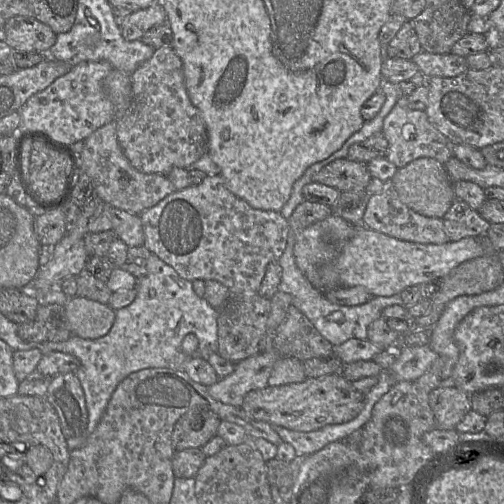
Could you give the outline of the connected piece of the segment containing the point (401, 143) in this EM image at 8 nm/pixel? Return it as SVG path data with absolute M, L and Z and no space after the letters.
M403 95L398 96L395 106L385 117L381 133L388 142L385 158L398 168L402 168L418 158L434 158L444 165L454 157L455 144L429 121L425 111L409 109L407 97Z

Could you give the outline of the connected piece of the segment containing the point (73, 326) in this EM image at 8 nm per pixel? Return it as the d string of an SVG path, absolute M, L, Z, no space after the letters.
M72 297L64 308L72 334L84 339L105 336L115 321L111 307L84 297Z

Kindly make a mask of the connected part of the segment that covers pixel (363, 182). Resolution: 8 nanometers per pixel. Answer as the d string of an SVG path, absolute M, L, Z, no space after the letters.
M346 158L334 160L313 176L313 182L341 192L365 190L371 179L366 163L349 161Z

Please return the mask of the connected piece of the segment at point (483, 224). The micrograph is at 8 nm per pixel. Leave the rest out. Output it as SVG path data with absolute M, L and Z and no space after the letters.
M456 198L441 219L450 241L465 237L485 237L490 227L490 223L476 210Z

